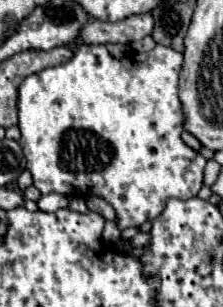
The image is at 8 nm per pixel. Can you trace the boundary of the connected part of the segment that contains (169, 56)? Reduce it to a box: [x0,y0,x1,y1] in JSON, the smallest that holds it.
[17,44,207,230]

